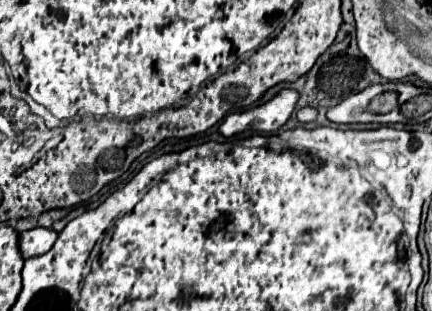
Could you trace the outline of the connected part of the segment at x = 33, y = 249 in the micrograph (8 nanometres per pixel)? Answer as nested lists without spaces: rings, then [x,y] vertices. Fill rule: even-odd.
[[[34,228],[34,230],[26,230],[18,236],[18,246],[22,252],[22,258],[28,260],[32,256],[40,256],[44,252],[48,252],[56,240],[56,232],[48,230],[48,228]]]

